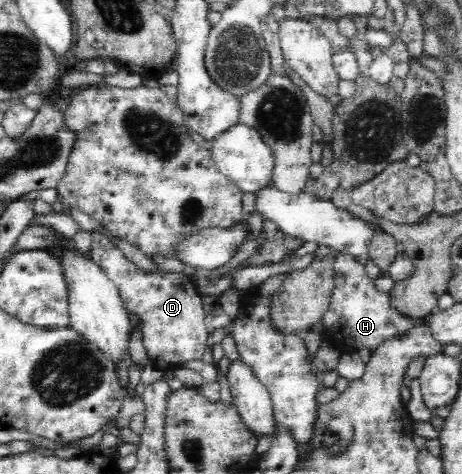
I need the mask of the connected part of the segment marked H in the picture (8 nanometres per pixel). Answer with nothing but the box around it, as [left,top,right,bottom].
[323,253,412,352]

